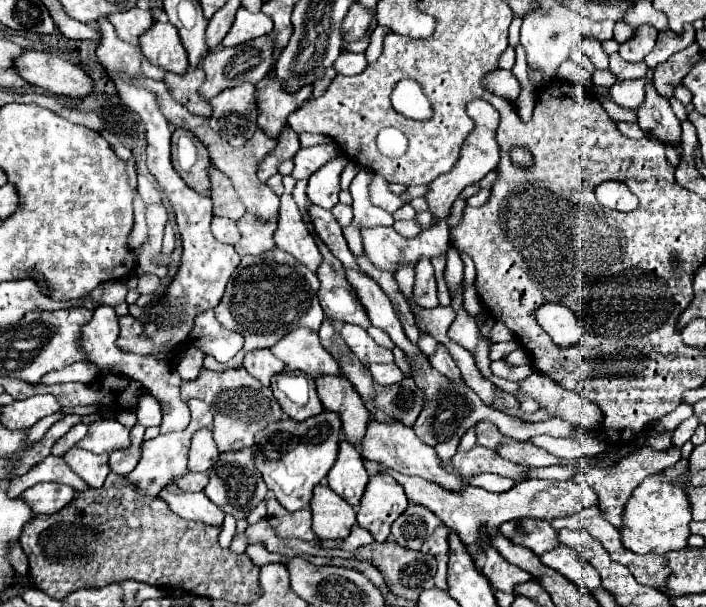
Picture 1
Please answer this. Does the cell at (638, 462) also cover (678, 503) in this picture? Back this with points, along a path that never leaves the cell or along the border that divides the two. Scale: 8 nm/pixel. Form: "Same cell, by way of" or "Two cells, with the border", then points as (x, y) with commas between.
Two cells, with the border (620, 531), (622, 529), (624, 506), (632, 492), (648, 476), (657, 474), (661, 469), (674, 466), (681, 458)

